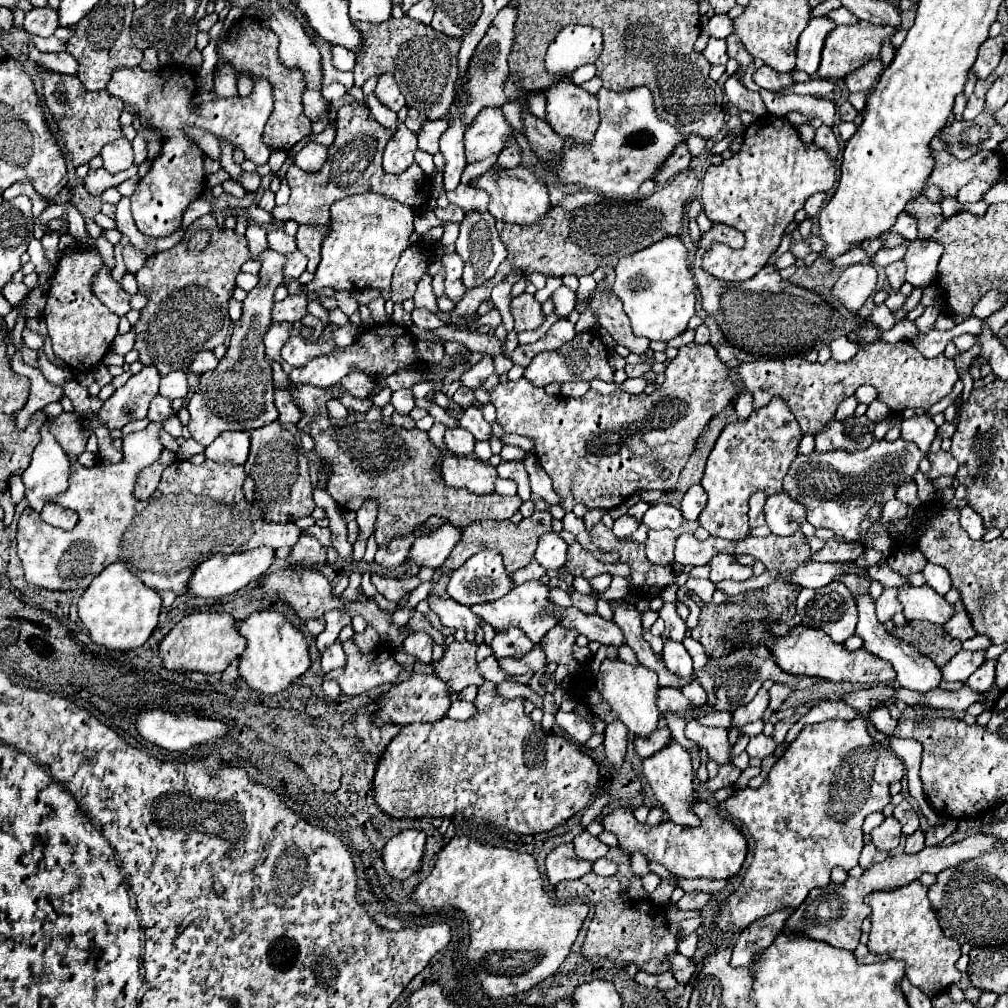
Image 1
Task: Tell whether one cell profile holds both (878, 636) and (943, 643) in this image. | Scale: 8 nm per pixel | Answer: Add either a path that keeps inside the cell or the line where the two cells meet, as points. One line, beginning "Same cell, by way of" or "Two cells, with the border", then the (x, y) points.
Two cells, with the border (892, 634), (895, 638), (915, 646), (917, 650), (921, 651), (921, 654), (932, 658), (937, 663), (937, 666), (941, 667)

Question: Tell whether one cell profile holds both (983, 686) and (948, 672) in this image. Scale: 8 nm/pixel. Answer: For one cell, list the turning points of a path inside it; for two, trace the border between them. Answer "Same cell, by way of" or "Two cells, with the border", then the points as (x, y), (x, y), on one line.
Two cells, with the border (966, 683), (969, 676), (986, 659)

